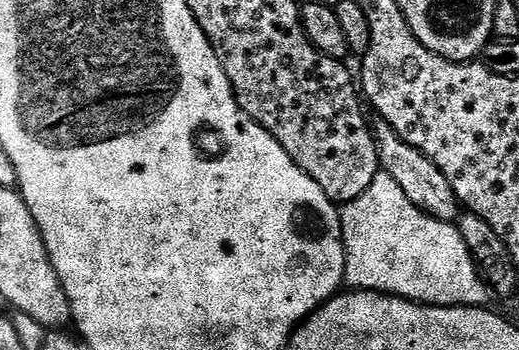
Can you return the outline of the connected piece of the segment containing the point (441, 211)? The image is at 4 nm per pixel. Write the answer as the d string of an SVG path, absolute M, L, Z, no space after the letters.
M381 119L376 120L373 132L382 172L397 179L397 185L401 187L401 191L405 191L405 195L409 195L409 203L413 203L421 211L425 211L438 221L458 222L461 216L461 206L449 179L445 179L445 175L441 175L441 167L437 167L437 163L433 163L433 159L429 159L424 153L417 151L417 147L409 147L409 143L405 143L405 139L401 139L401 135L397 135L397 131L393 131L393 127L389 127L389 123L385 123Z

